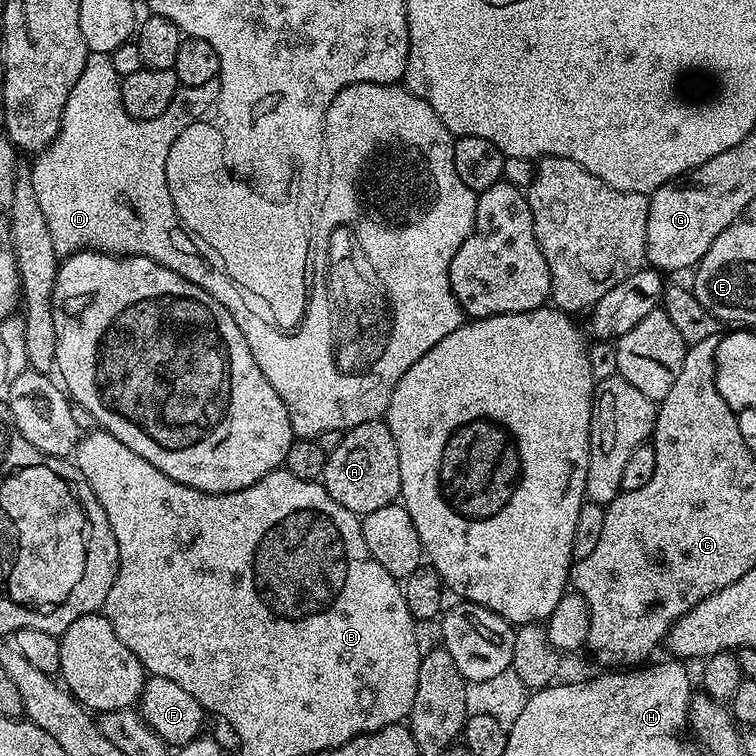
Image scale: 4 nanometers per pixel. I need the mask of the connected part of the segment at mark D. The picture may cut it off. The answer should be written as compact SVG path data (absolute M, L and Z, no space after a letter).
M93 52L89 55L82 74L78 74L78 82L74 82L74 90L70 90L70 98L66 98L66 110L60 119L60 129L52 145L31 161L34 191L42 214L46 218L53 248L60 258L67 258L81 250L106 252L114 256L145 256L168 268L168 240L164 240L164 228L160 228L160 119L135 120L122 106L120 81L122 77L114 70L111 55Z

